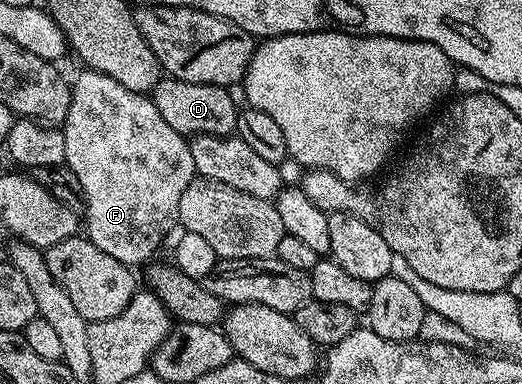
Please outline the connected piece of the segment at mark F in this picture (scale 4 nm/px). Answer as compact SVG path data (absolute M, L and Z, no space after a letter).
M84 69L82 73L83 75L79 79L74 79L71 87L69 112L67 113L67 118L61 124L61 129L65 136L65 166L72 170L74 176L77 176L77 181L80 185L79 194L83 198L84 204L87 205L85 234L93 244L97 244L97 248L101 248L101 252L105 252L108 256L113 256L113 260L121 260L121 264L132 268L138 268L139 265L142 267L154 259L151 257L154 256L155 249L158 246L162 247L166 243L167 234L179 221L181 195L185 192L185 188L189 188L191 181L197 177L195 165L193 164L193 152L188 139L184 135L173 132L173 128L169 128L169 124L165 124L165 120L161 120L161 112L157 112L155 103L151 101L148 95L133 92L129 88L125 88L125 84L117 84L117 80L113 80L96 70Z

